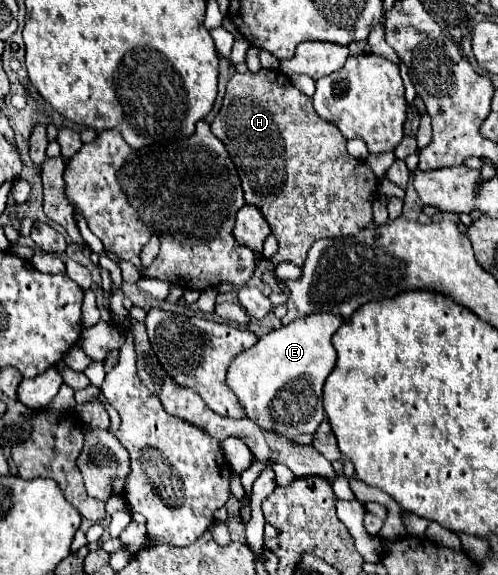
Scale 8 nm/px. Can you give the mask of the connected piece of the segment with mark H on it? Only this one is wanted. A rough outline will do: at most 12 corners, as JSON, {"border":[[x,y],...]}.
{"border":[[283,72],[235,74],[211,130],[273,264],[373,222],[377,176]]}

